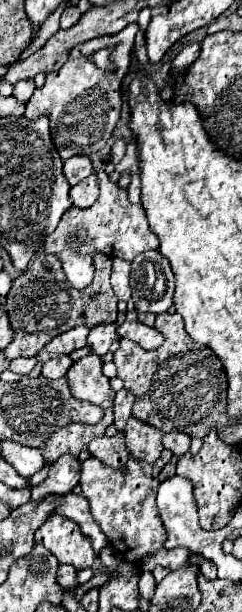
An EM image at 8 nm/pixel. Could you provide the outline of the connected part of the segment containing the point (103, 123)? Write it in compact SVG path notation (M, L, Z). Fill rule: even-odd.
M129 23L125 29L121 29L119 33L115 35L105 35L105 37L95 37L83 45L77 45L69 59L65 61L65 65L57 71L57 73L51 73L47 75L45 79L45 85L41 89L37 89L33 93L33 97L29 99L29 103L25 105L25 117L29 119L35 119L43 113L47 113L51 117L51 139L61 155L61 159L69 159L69 157L75 157L75 155L91 155L95 151L99 151L111 137L117 121L119 121L119 111L121 111L121 81L123 77L127 75L127 69L129 69L129 59L131 59L131 49L133 49L133 43L135 43L135 33L139 31L137 23ZM101 49L113 49L111 51L111 63L115 65L115 71L103 71L99 69L95 63L93 63L93 55Z

